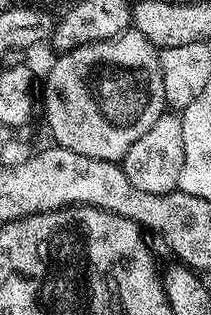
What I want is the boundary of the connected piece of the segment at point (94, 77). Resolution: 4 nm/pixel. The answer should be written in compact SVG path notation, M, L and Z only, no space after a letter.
M129 29L123 35L113 39L87 43L81 47L75 47L73 51L57 54L55 57L57 59L53 61L52 68L48 71L48 80L44 83L44 119L48 122L49 133L56 138L53 140L61 147L74 149L74 153L82 153L82 157L94 157L98 161L120 163L125 153L130 149L130 145L134 145L134 141L138 141L138 137L142 137L142 133L146 133L146 129L150 129L150 125L154 125L154 121L158 121L158 117L165 114L164 78L160 64L160 51L154 45L150 45L150 41L146 41L146 37L142 37L142 33Z

